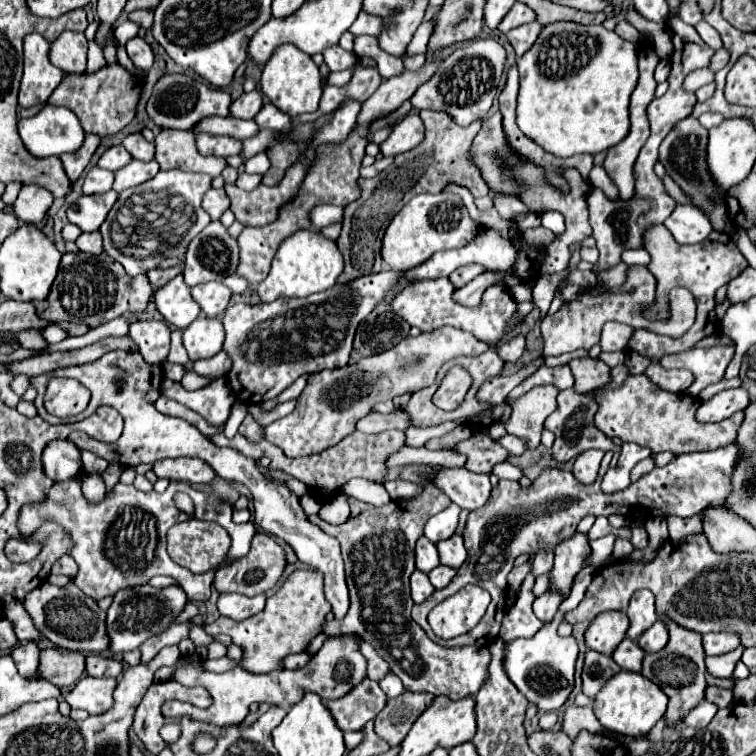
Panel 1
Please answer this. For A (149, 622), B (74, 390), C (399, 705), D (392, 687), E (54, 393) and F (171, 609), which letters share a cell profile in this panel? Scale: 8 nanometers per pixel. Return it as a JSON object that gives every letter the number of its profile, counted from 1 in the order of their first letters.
{"A":1,"B":2,"C":3,"D":4,"E":2,"F":1}

